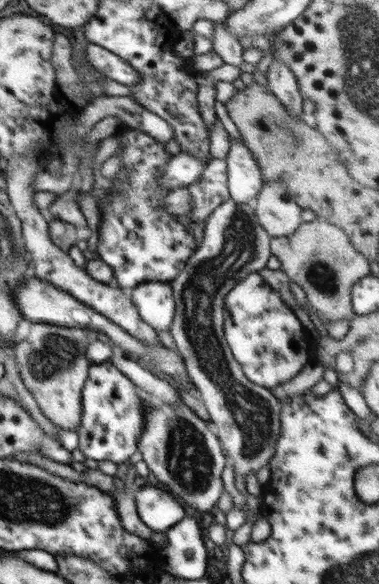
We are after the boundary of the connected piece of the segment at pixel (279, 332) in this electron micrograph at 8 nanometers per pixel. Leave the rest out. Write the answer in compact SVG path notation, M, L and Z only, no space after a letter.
M249 273L224 300L224 333L233 356L242 366L246 377L269 390L279 389L283 384L296 377L310 359L312 347L308 331L292 311L289 302L273 290L258 273Z

